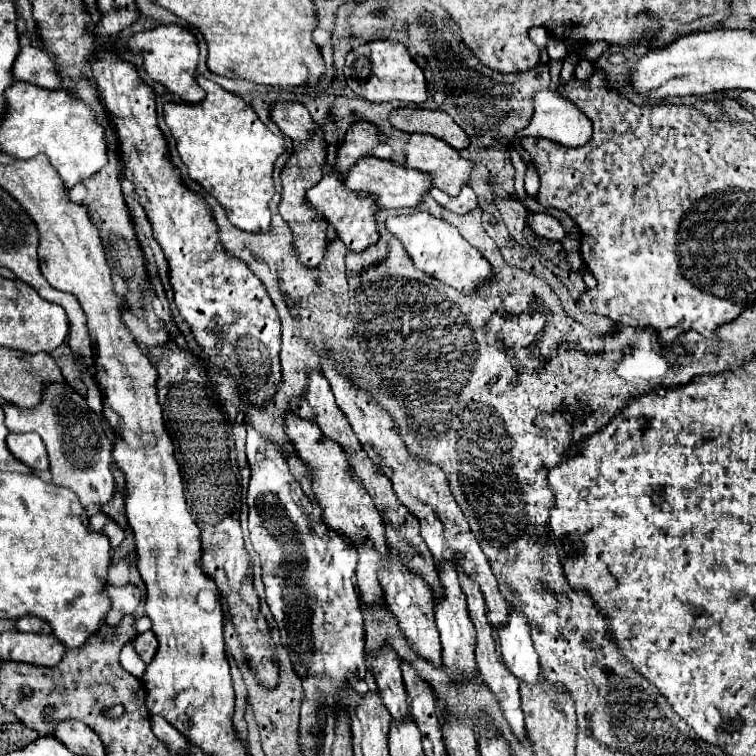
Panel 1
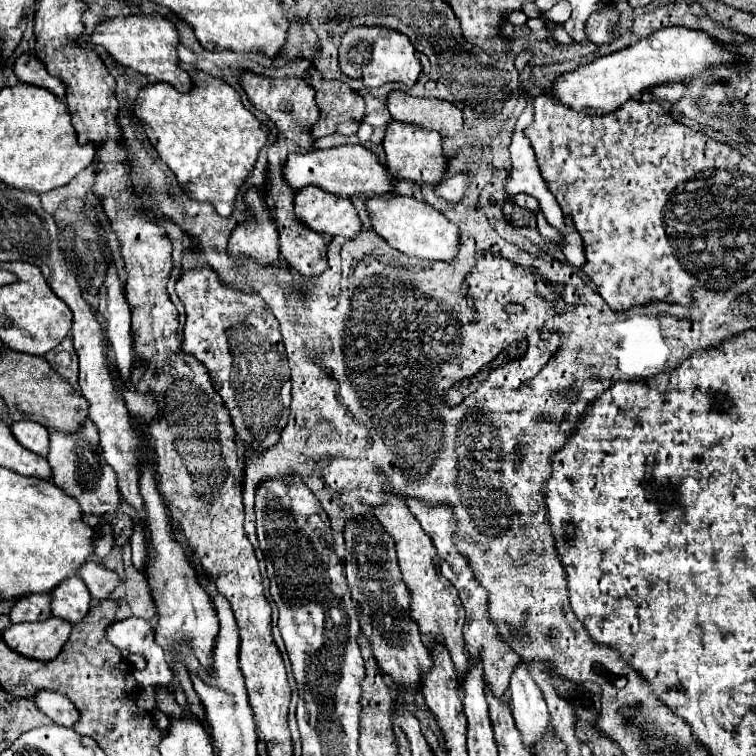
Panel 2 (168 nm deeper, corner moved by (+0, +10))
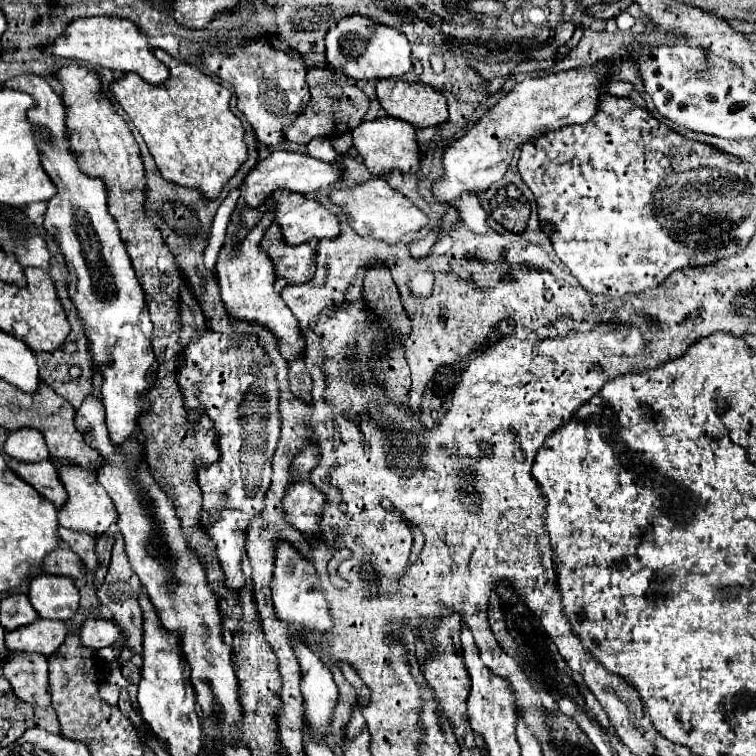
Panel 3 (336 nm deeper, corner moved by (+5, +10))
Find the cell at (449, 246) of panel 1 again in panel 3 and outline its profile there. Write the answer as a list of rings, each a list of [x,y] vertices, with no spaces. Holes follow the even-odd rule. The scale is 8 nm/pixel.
[[[382,177],[370,179],[360,185],[352,185],[352,187],[338,187],[334,191],[330,191],[330,201],[346,213],[350,227],[358,235],[374,237],[374,239],[380,239],[386,243],[398,243],[402,235],[412,233],[412,231],[420,231],[428,223],[426,213],[422,213],[400,191],[392,189]]]

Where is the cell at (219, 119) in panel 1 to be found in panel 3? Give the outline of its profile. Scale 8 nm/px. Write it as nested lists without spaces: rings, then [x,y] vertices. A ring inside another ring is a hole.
[[[162,49],[152,51],[170,69],[168,81],[150,85],[134,73],[126,73],[110,85],[110,91],[140,131],[162,177],[186,187],[196,187],[206,197],[216,199],[226,181],[248,159],[242,123],[228,107],[230,91],[198,67],[178,61]]]

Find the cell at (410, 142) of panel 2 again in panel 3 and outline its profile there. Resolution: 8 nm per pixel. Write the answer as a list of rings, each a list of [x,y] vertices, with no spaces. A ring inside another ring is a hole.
[[[396,117],[374,119],[374,121],[366,121],[366,123],[358,125],[356,129],[352,129],[352,143],[372,175],[384,175],[392,169],[398,169],[402,173],[414,173],[420,165],[416,131],[410,123],[400,121]]]

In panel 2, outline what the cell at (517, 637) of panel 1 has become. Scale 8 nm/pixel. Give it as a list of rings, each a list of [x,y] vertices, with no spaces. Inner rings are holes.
[[[523,659],[517,663],[517,669],[513,669],[509,693],[515,723],[523,735],[525,745],[533,747],[533,743],[549,729],[549,711],[545,697],[533,681],[527,669],[527,661]]]

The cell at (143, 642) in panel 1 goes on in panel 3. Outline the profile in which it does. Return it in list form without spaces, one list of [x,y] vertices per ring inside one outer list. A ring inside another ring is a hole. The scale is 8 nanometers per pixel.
[[[86,619],[80,627],[80,643],[84,647],[90,649],[102,649],[102,647],[110,647],[114,641],[122,639],[124,641],[124,633],[122,629],[112,623],[112,621],[104,621],[104,619]]]

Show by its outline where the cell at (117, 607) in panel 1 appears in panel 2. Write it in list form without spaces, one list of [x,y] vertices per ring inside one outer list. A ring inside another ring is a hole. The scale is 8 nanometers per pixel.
[[[87,561],[81,567],[79,577],[85,581],[91,597],[97,601],[111,597],[111,593],[121,585],[121,577],[117,575],[117,571],[107,569],[105,565],[93,563],[93,561]]]

